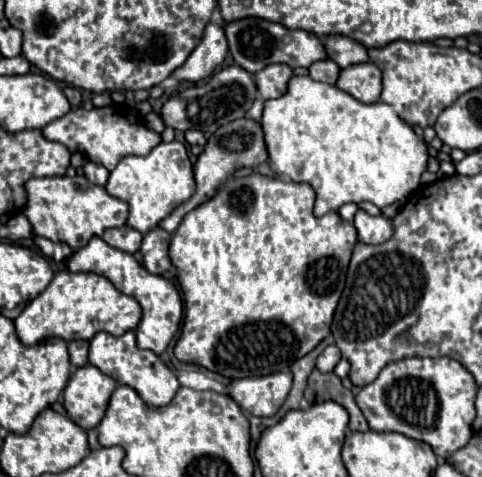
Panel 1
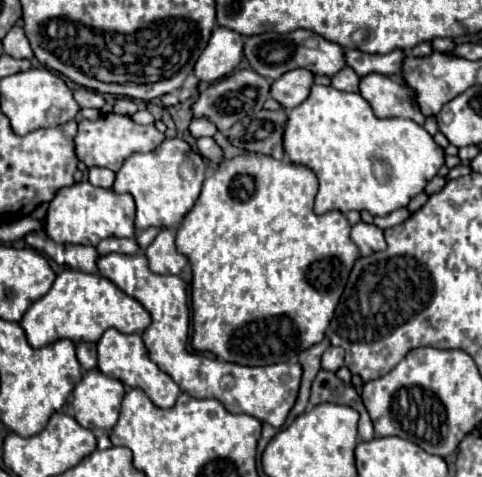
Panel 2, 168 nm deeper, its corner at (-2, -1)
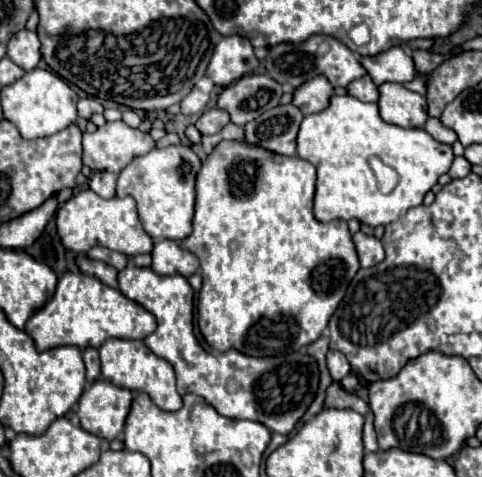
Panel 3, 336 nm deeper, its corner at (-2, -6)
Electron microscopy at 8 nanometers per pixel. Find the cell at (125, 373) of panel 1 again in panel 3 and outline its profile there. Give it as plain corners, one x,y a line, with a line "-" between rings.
108,339
100,347
100,363
102,363
102,377
118,387
126,387
130,391
144,391
150,399
164,411
178,411
182,407
182,397
176,391
176,377
174,367
166,361
156,357
144,341
128,341
128,339

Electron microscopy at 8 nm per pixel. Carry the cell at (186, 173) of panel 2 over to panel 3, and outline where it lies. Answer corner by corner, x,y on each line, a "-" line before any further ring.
170,145
164,149
154,147
150,153
136,157
118,175
118,197
134,197
144,231
156,239
182,241
192,231
194,215
194,183
200,171
198,155
184,145

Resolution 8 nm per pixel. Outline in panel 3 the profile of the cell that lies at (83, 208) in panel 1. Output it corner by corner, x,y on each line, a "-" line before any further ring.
90,189
76,193
58,209
56,229
62,239
62,245
76,253
86,253
92,247
102,245
128,257
134,257
140,253
150,253
154,247
152,237
142,229
142,223
136,213
136,201
132,197
104,199

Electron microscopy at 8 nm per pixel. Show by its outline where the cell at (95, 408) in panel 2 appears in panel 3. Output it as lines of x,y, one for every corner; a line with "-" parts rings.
106,379
94,381
78,401
82,429
100,439
116,439
124,431
132,397
130,389
116,387

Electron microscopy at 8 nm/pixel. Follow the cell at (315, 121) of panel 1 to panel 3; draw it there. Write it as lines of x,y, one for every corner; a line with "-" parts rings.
334,95
328,109
304,117
298,133
298,157
316,167
314,217
318,221
358,219
360,223
378,227
396,221
404,211
420,205
424,195
438,183
438,177
448,173
454,153
450,145
436,141
424,129
404,129
384,123
376,103
364,103
352,95

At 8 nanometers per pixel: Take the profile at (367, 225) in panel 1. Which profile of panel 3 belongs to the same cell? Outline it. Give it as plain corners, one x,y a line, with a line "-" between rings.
358,231
354,235
354,245
356,245
362,267
374,267
376,263
382,263
384,257
386,257
382,243
376,237
364,235
362,231

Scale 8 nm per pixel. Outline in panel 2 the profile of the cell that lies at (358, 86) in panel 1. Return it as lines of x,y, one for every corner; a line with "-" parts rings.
366,74
360,78
360,96
372,106
378,118
404,116
424,126
424,116
412,102
412,90
404,84
400,74

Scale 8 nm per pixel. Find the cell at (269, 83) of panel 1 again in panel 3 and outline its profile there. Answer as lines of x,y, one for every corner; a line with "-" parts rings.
318,75
296,89
294,105
300,107
304,115
318,113
328,107
332,95
334,95
332,83
328,83
328,79
324,79
324,75

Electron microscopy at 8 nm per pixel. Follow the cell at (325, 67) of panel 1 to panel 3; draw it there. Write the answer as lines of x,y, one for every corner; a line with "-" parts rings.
366,75
362,79
356,79
348,85
348,93
360,101
372,101
376,103
380,99
380,93
378,93
378,85
372,83
372,79

